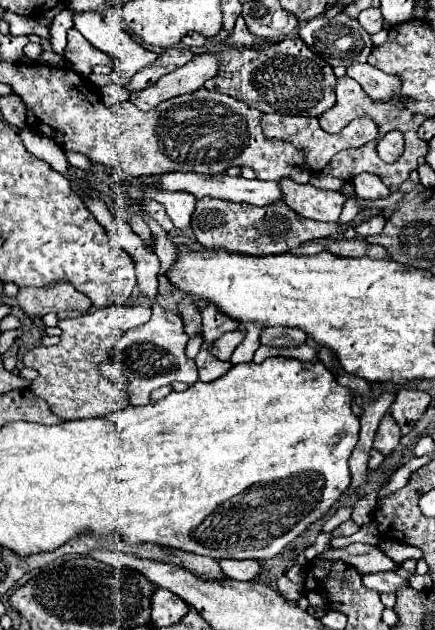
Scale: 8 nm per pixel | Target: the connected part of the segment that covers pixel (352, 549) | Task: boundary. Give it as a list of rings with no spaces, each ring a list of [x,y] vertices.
[[[351,543],[345,549],[329,549],[321,553],[323,559],[341,559],[345,563],[351,563],[357,567],[359,573],[385,573],[385,571],[397,571],[399,565],[389,559],[379,547],[363,545],[363,543]]]

